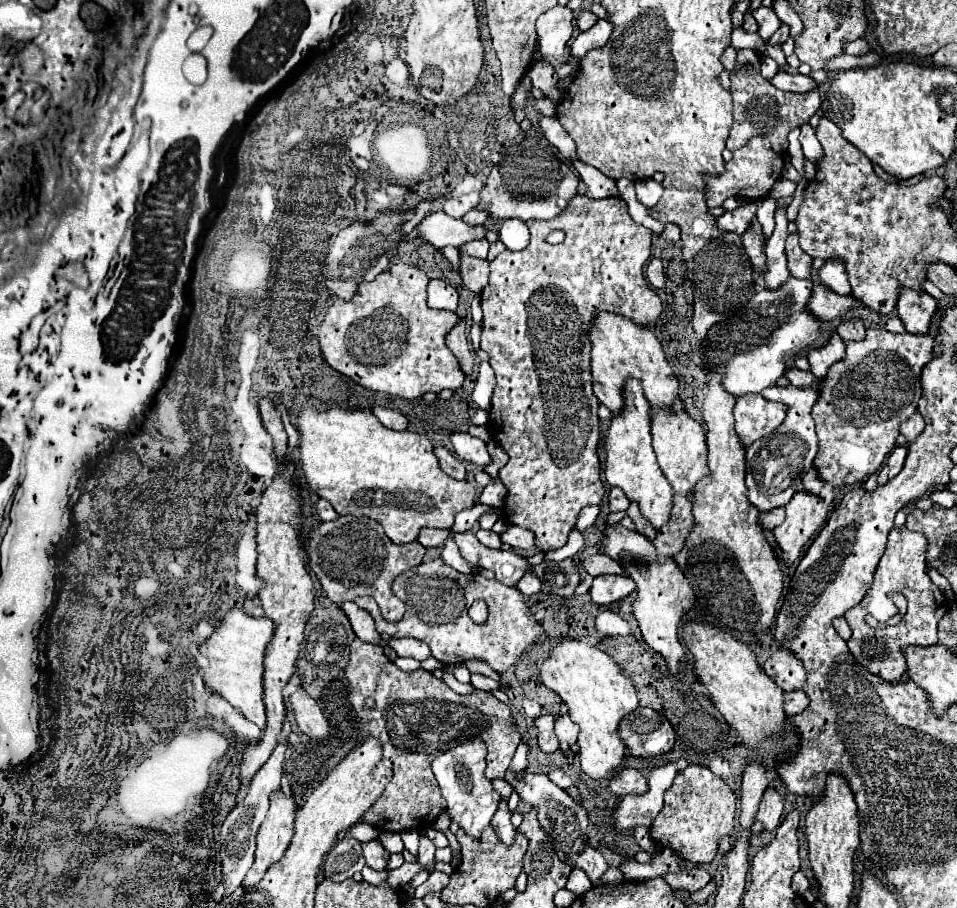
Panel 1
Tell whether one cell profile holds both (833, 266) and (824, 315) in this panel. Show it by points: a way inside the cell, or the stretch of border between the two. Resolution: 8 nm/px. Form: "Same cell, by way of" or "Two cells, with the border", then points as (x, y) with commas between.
Two cells, with the border (821, 284), (831, 289), (831, 291), (837, 292), (839, 295), (851, 295)

